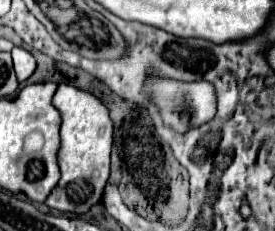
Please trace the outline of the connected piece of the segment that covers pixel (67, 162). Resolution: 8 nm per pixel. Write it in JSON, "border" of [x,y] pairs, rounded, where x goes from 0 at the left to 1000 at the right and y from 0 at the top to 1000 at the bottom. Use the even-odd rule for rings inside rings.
{"border":[[[215,364],[193,459],[222,485],[229,511],[222,641],[207,667],[222,779],[171,848],[164,883],[215,918],[309,926],[367,866],[396,762],[396,667],[411,632],[411,537],[396,511],[396,476],[367,450],[360,424],[273,381],[265,364]]]}

